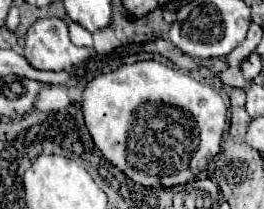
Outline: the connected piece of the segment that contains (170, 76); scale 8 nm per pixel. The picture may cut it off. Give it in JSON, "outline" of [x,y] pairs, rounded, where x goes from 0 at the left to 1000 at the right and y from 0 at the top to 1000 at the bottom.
{"outline":[[[587,287],[466,306],[428,344],[345,373],[314,431],[322,603],[390,746],[473,823],[504,871],[580,900],[648,900],[731,861],[830,737],[860,517],[837,459],[784,402],[723,373],[693,335]]]}

